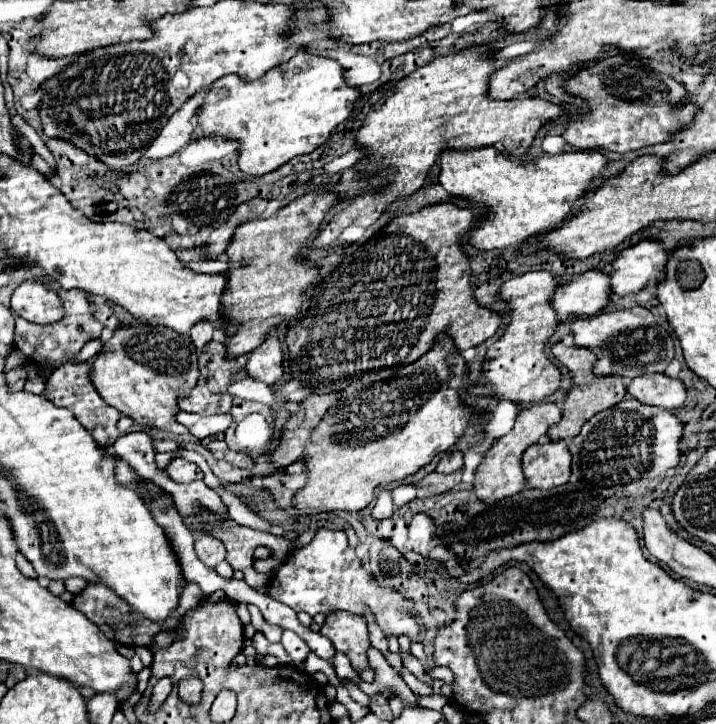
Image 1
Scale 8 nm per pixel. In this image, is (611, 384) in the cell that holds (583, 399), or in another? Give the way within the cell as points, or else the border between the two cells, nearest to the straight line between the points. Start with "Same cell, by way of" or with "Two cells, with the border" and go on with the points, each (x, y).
Same cell, by way of (595, 386)

